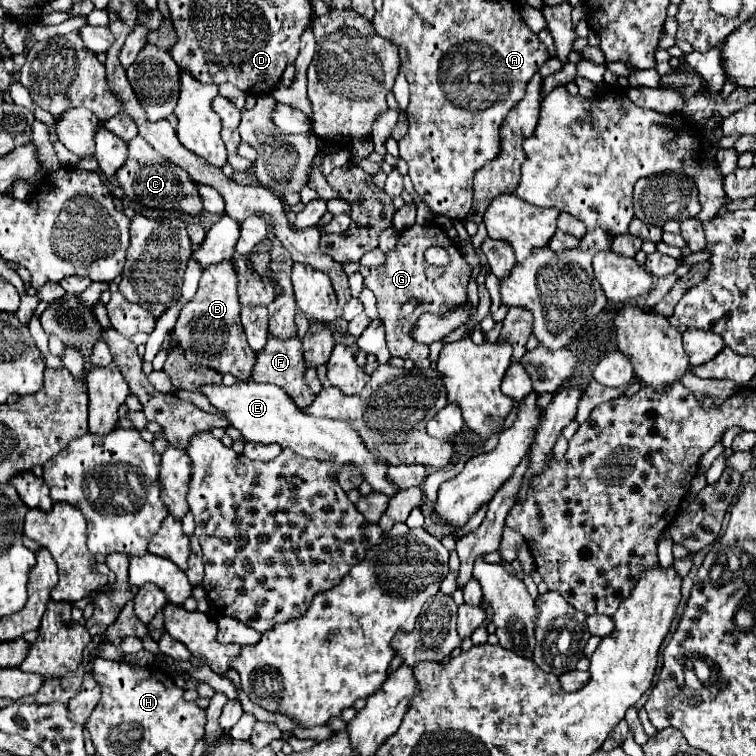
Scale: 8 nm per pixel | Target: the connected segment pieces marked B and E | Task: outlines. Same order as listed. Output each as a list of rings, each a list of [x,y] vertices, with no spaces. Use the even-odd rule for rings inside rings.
[[[222,261],[204,269],[194,299],[180,311],[174,327],[174,339],[192,365],[210,367],[218,373],[232,373],[240,381],[246,381],[250,377],[256,353],[250,349],[240,325],[236,273],[230,261]]]
[[[236,381],[234,385],[204,385],[202,393],[210,399],[210,403],[224,415],[224,419],[236,427],[246,441],[252,443],[278,443],[284,449],[292,449],[294,453],[302,457],[316,457],[316,459],[334,459],[336,469],[340,471],[344,463],[354,463],[362,475],[364,481],[372,485],[374,491],[380,491],[388,497],[392,497],[394,485],[386,481],[386,461],[376,459],[362,443],[358,433],[344,421],[334,419],[318,419],[304,415],[302,409],[298,409],[292,399],[270,383],[254,383]]]

